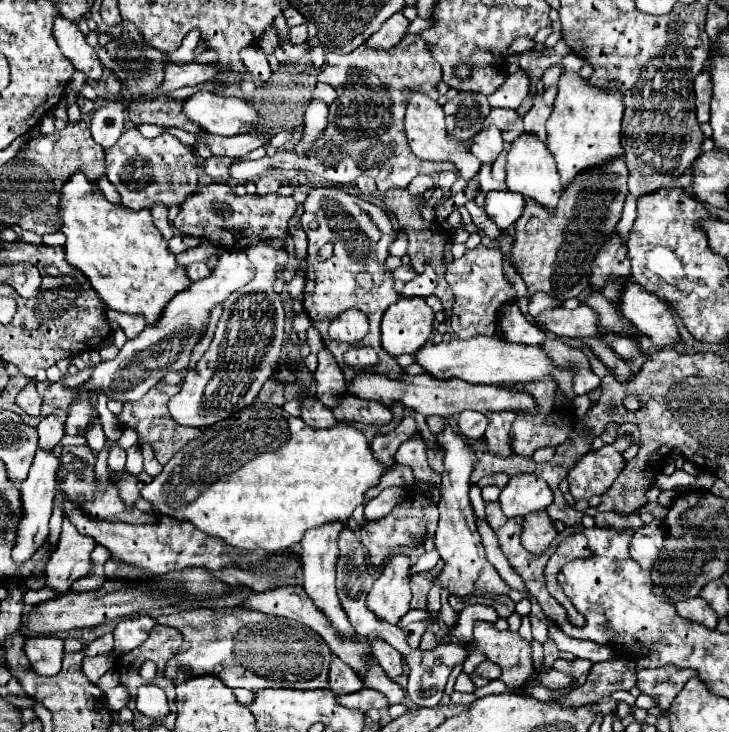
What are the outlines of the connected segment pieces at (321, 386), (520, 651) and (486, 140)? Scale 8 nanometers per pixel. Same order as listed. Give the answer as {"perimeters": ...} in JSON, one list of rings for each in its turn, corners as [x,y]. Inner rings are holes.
{"perimeters":[[[[322,349],[318,353],[316,381],[318,381],[318,397],[326,407],[332,407],[336,403],[336,395],[344,393],[344,377],[328,349]]],[[[476,621],[474,637],[466,649],[468,653],[480,651],[488,661],[496,663],[502,669],[500,681],[504,681],[508,689],[520,687],[528,677],[532,677],[534,665],[530,643],[514,631],[500,631],[494,623]]],[[[484,127],[472,145],[472,155],[480,159],[480,163],[494,163],[496,157],[504,151],[504,139],[498,127]]]]}

